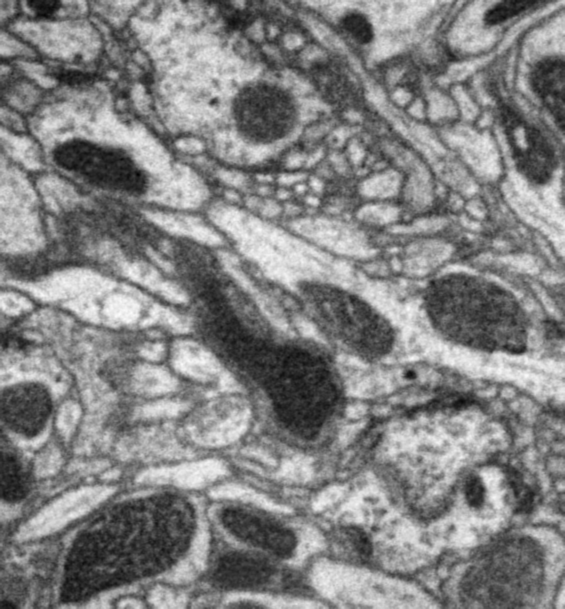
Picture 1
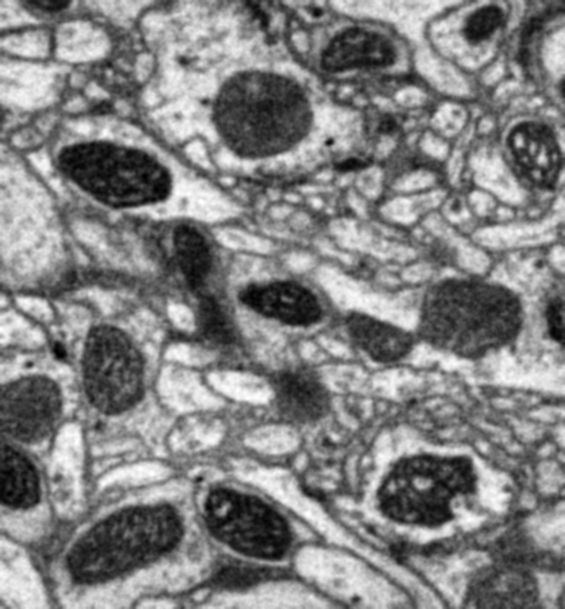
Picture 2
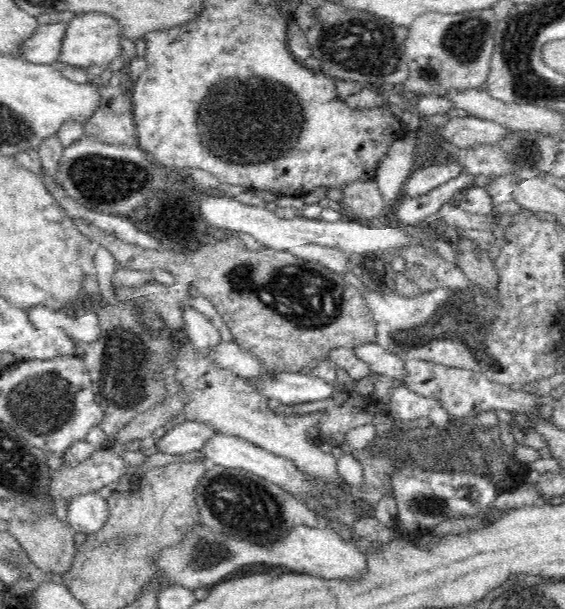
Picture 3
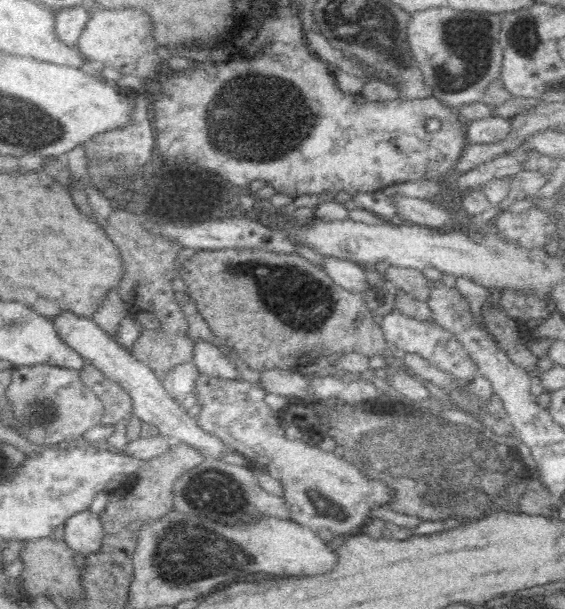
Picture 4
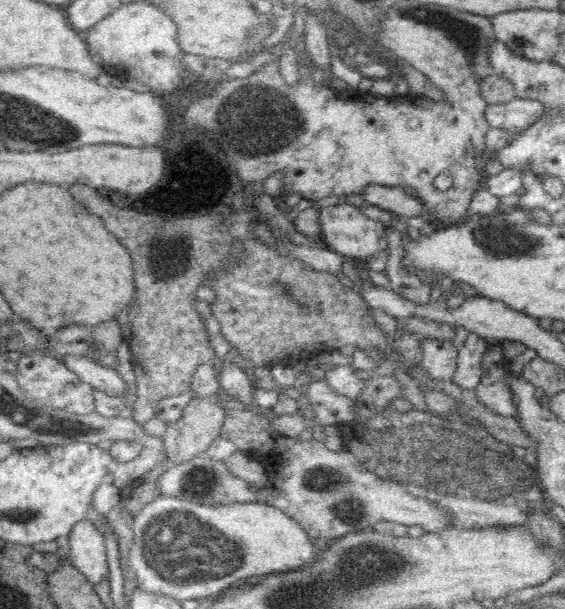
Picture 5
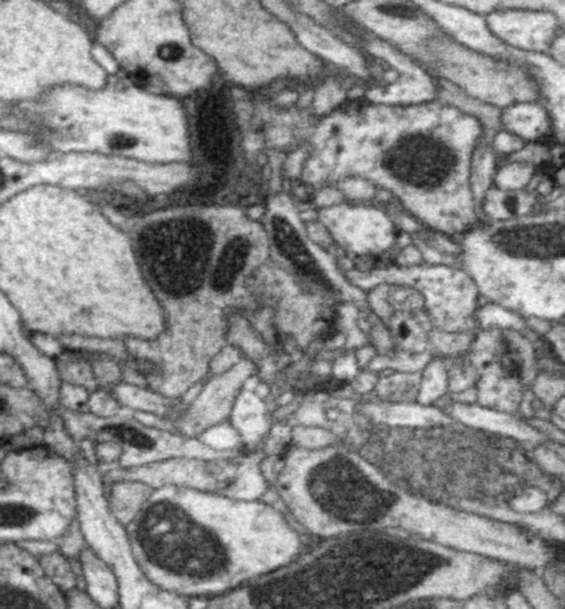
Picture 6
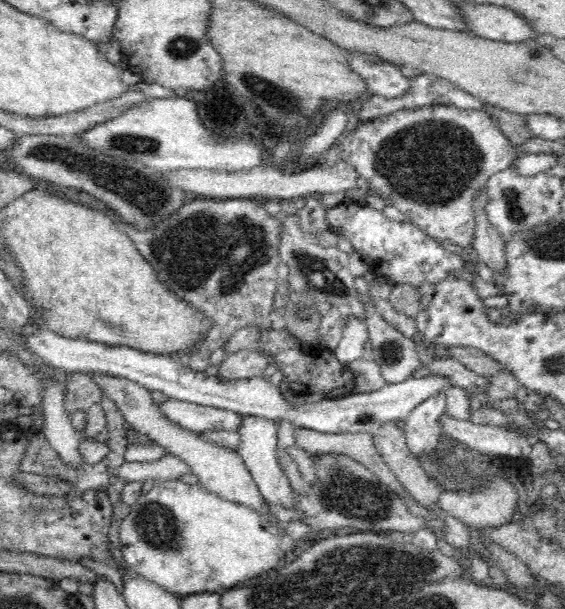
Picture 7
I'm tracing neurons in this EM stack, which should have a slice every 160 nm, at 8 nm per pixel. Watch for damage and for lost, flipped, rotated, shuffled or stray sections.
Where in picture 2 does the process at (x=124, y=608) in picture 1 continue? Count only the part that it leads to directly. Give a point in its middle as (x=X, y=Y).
(x=150, y=608)

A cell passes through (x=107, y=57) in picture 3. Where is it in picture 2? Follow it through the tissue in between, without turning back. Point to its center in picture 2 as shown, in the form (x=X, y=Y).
(x=80, y=41)

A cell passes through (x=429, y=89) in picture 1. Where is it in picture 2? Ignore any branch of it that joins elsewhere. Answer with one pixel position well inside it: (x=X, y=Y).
(x=448, y=119)

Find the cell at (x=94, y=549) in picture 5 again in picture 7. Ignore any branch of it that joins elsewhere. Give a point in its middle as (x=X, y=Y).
(x=110, y=606)

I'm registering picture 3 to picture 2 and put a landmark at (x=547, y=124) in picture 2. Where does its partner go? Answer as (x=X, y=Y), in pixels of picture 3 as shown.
(x=538, y=128)

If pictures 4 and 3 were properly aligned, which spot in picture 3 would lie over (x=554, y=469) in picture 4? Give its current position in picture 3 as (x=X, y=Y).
(x=563, y=465)

